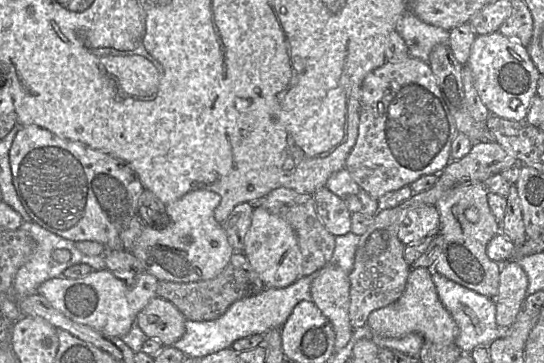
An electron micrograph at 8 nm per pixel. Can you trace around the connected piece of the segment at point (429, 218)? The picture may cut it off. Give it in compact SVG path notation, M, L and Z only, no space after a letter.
M421 205L409 209L402 217L398 238L406 246L418 243L439 233L439 212L434 205Z

